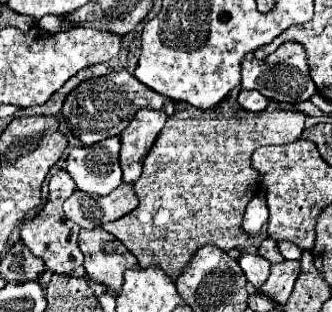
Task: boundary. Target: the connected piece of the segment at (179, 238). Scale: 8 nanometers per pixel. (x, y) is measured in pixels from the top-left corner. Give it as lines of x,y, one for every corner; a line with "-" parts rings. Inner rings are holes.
235,87
235,91
231,91
231,95
211,111
201,111
187,103
183,107
175,107
175,115
169,117
161,129
143,163
143,175
135,183
139,207
103,227
137,257
141,267
159,267
175,281
199,247
211,243
223,251
231,251
233,247
247,243
249,235
243,233
241,219
247,203
259,189
257,175
251,169
251,153
261,145
283,145
299,139
305,129
307,115
301,111
277,111
277,105
271,105
261,113
251,113
237,103
237,95
239,87

